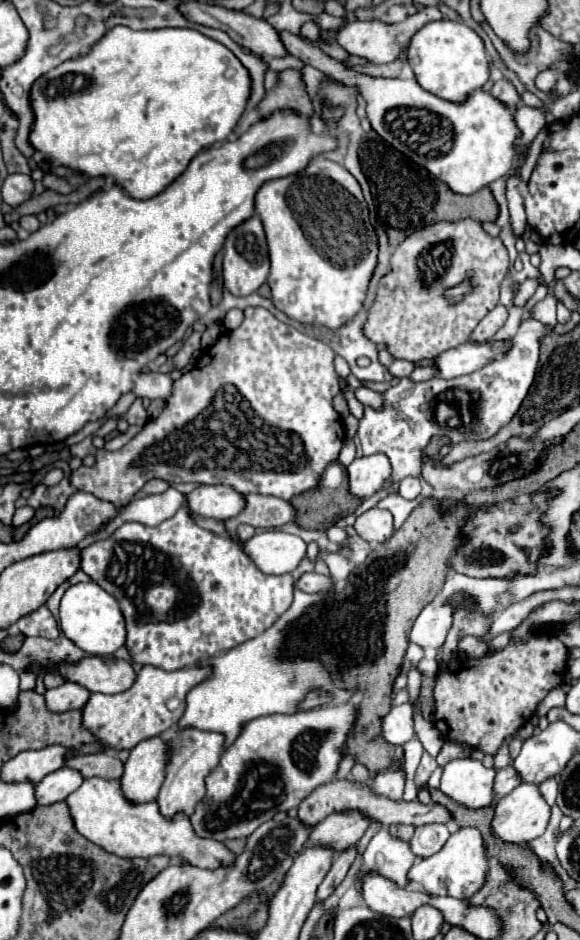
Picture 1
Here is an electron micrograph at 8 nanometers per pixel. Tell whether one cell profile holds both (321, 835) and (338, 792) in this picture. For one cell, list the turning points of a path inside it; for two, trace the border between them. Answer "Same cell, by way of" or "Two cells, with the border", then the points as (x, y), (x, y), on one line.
Two cells, with the border (311, 829), (316, 827), (321, 821), (324, 821), (329, 815), (349, 811), (358, 811), (365, 819), (369, 819), (370, 824)

